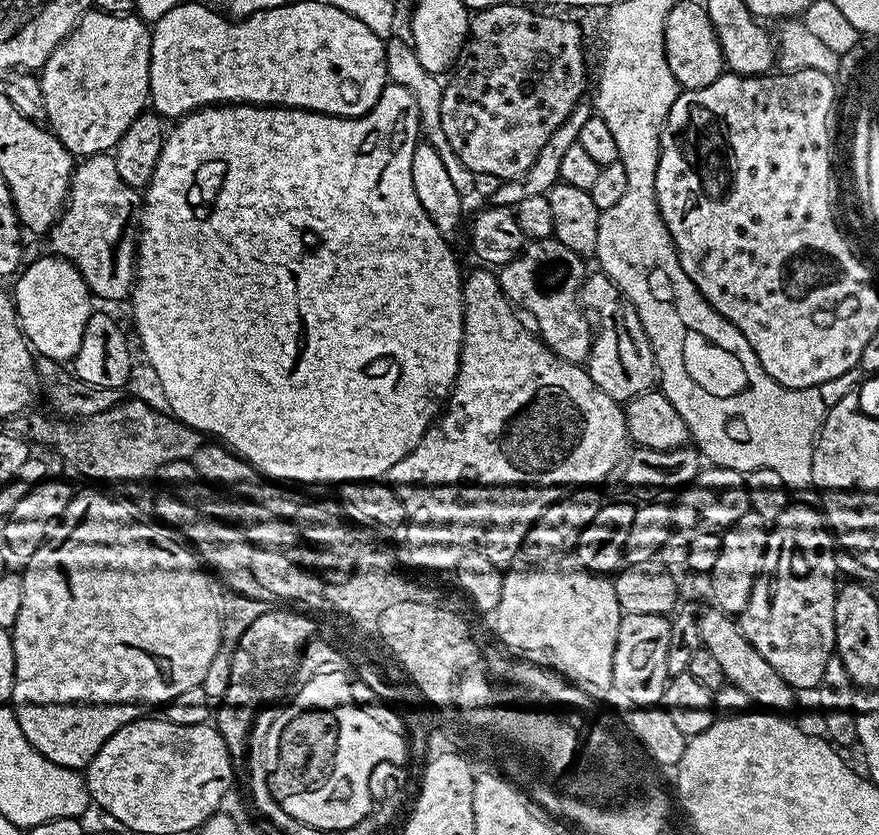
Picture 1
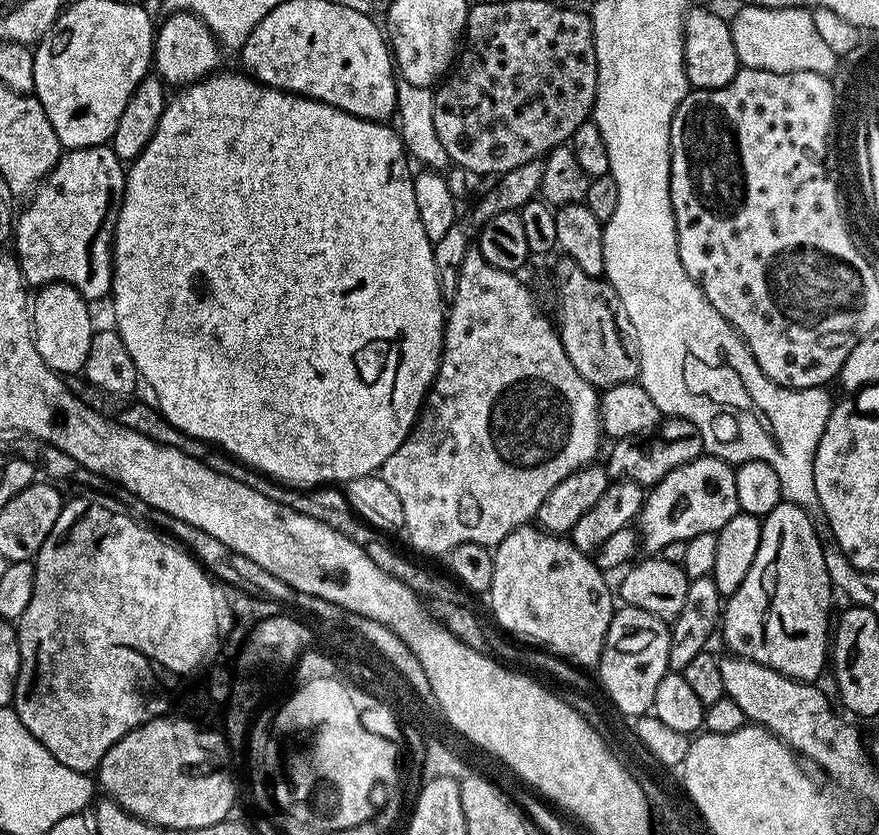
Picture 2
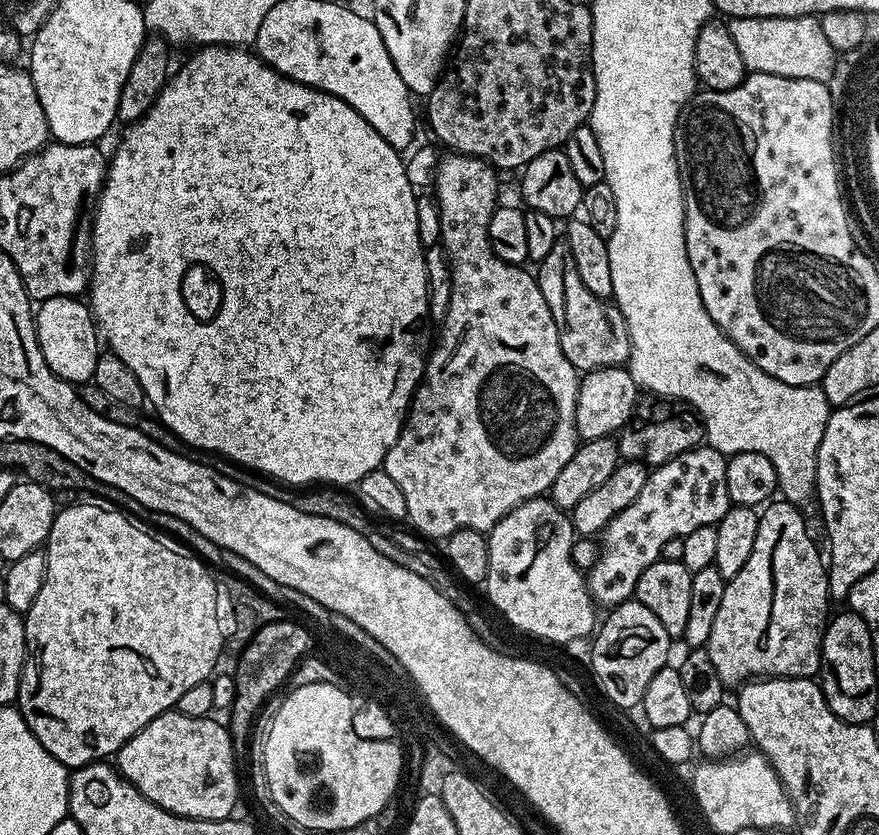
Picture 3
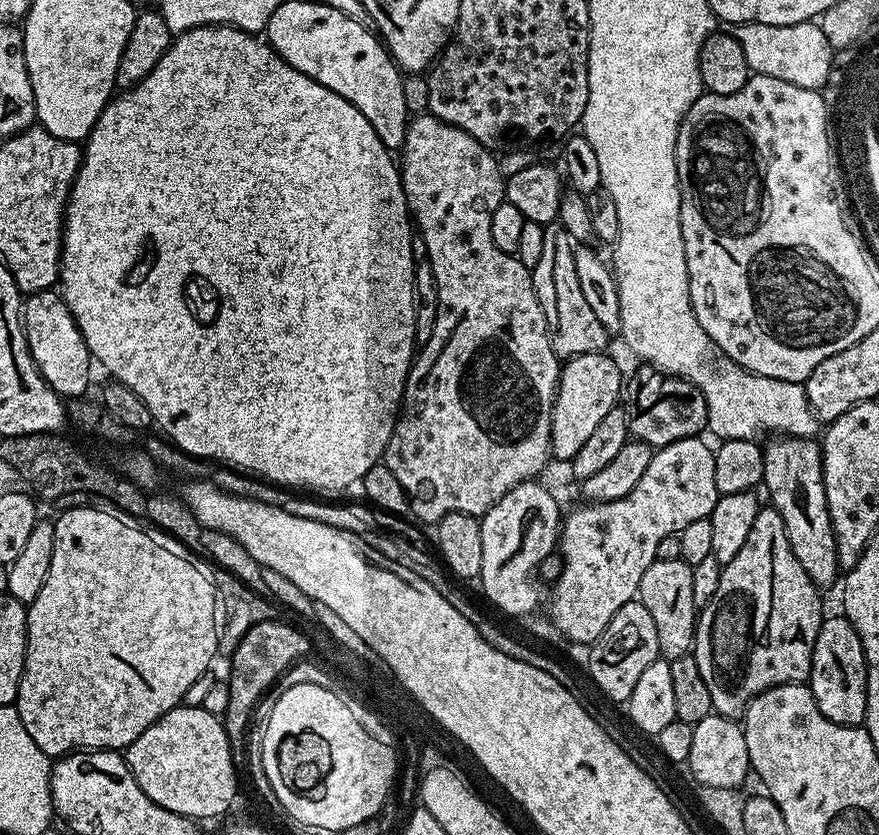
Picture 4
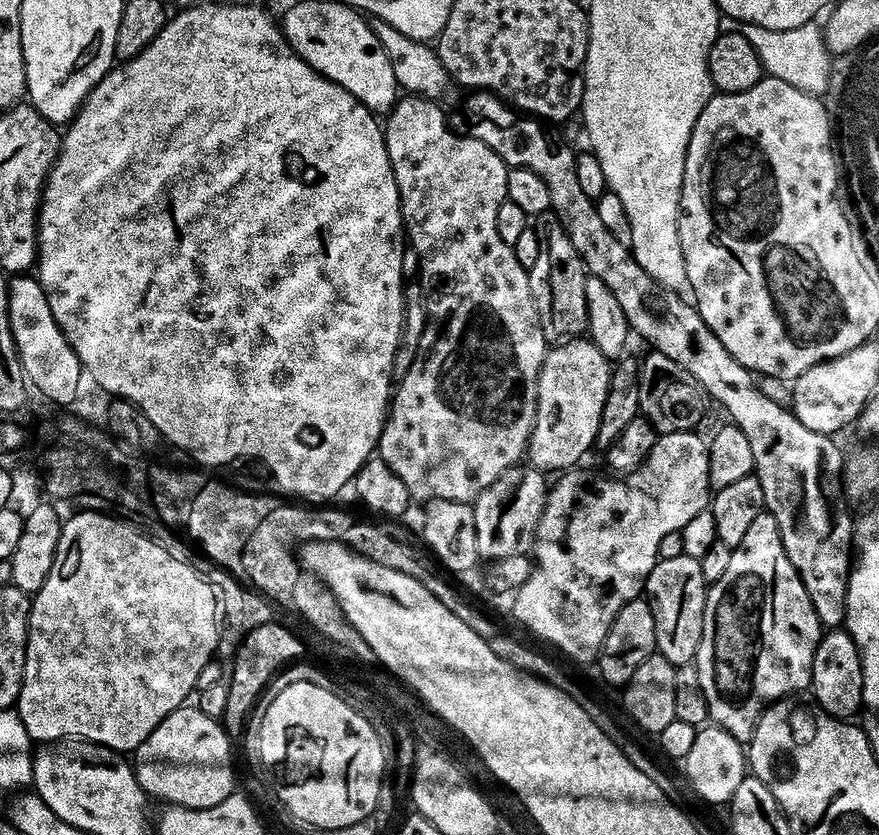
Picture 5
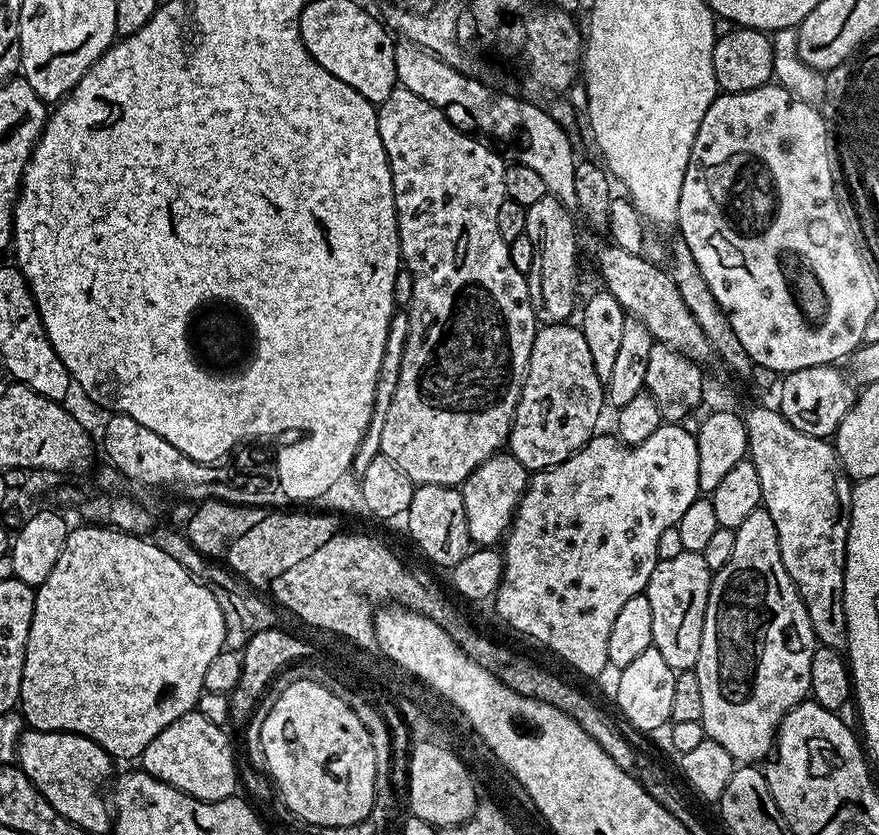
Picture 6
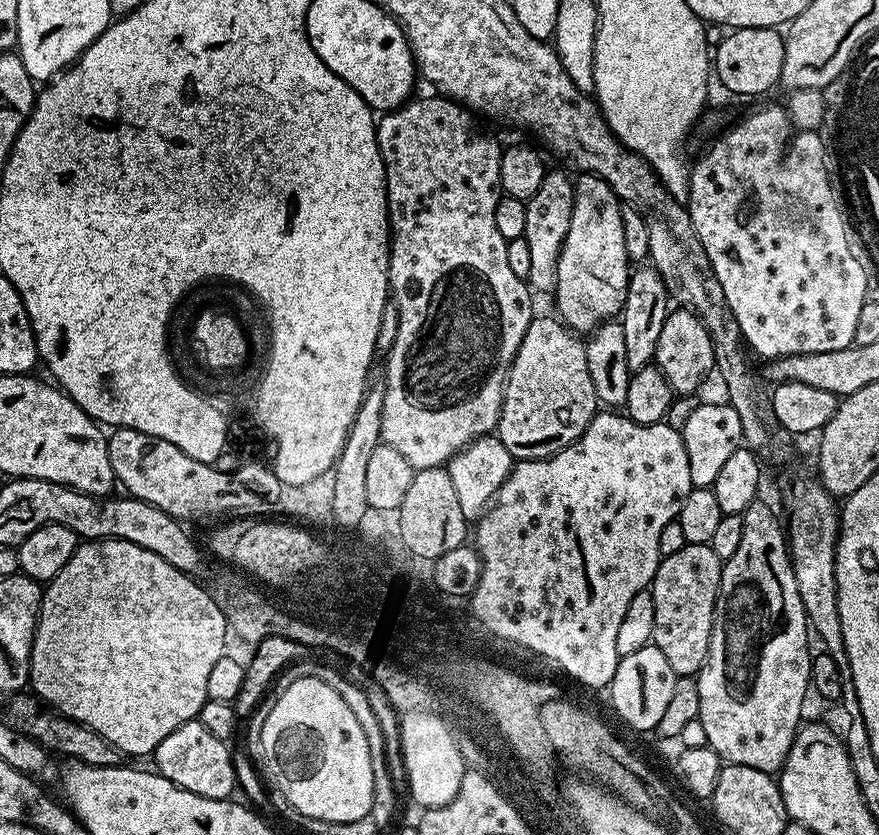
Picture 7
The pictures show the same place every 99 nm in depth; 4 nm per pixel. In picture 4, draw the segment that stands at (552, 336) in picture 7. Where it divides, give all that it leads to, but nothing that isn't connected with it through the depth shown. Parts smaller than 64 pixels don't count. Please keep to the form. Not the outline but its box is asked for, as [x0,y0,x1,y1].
[550,352,622,462]

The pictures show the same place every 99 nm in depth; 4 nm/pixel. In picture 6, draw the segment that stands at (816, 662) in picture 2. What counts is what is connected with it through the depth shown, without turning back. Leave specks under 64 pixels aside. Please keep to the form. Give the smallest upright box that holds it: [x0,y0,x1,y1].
[694,506,818,766]

